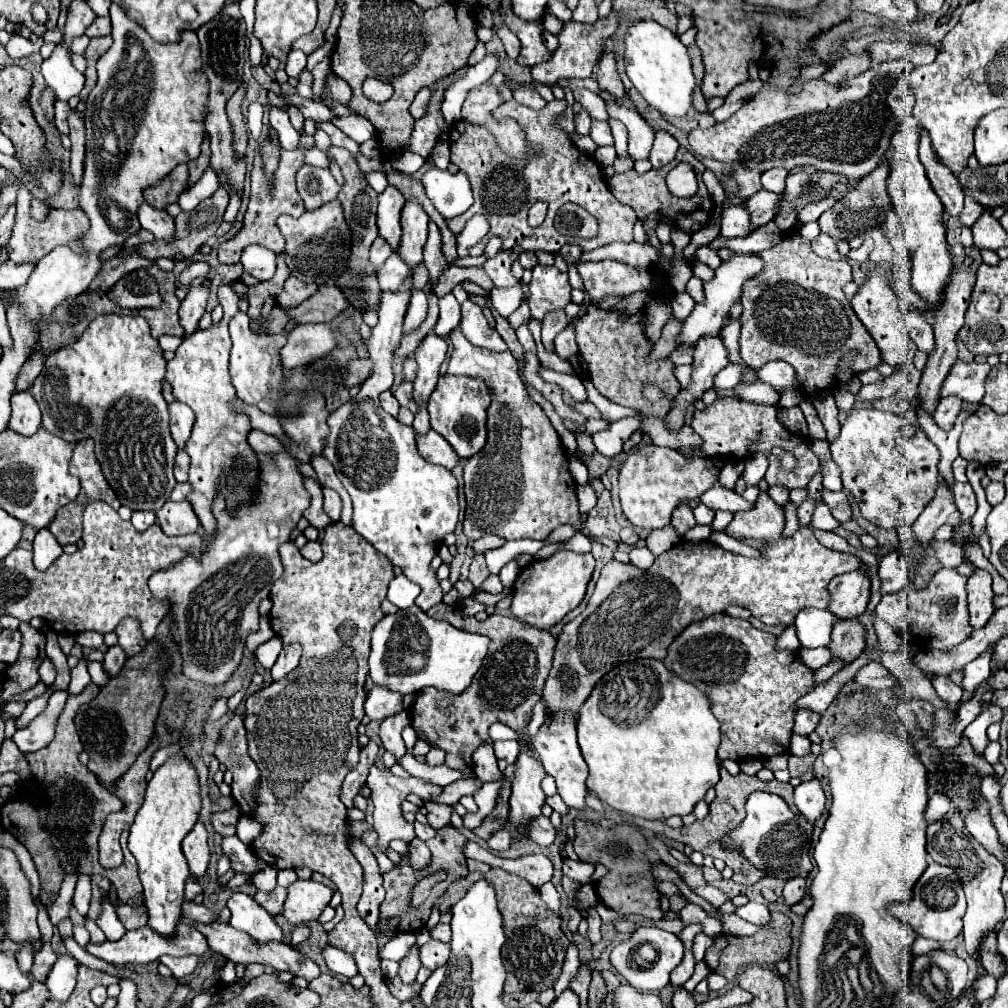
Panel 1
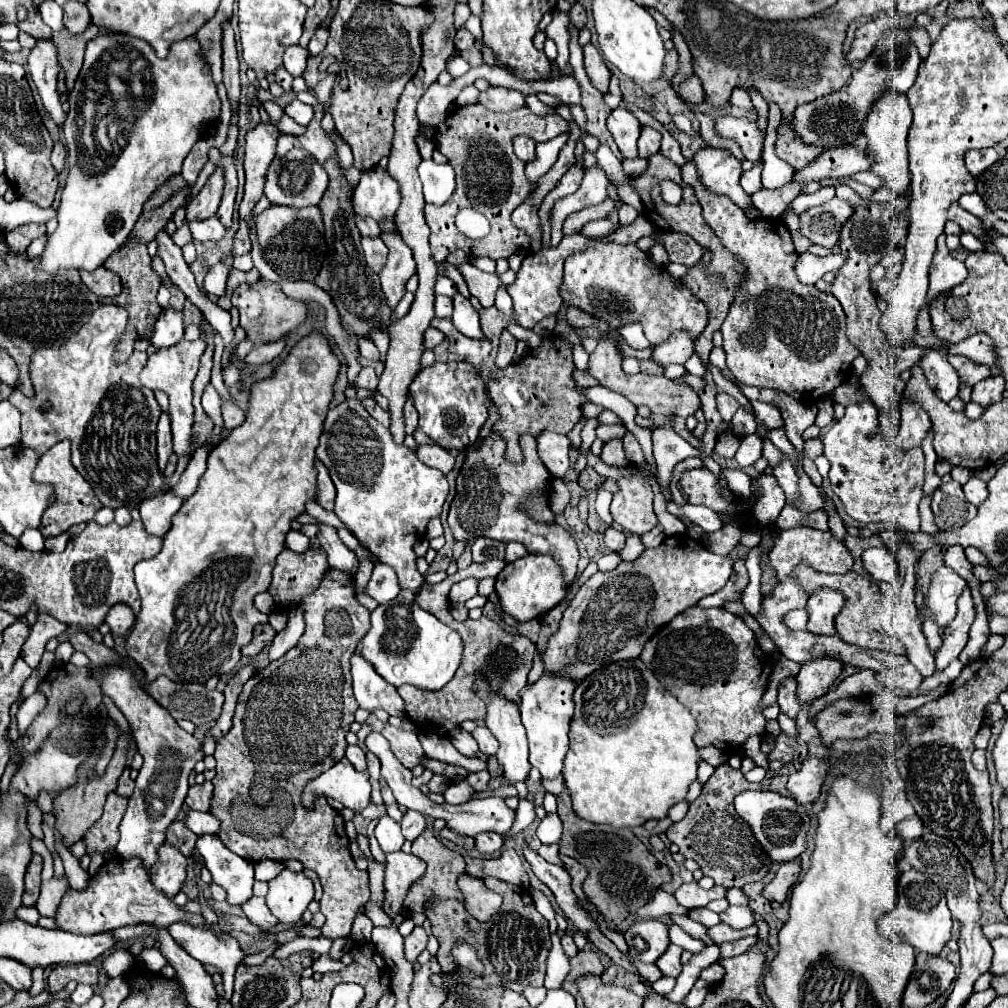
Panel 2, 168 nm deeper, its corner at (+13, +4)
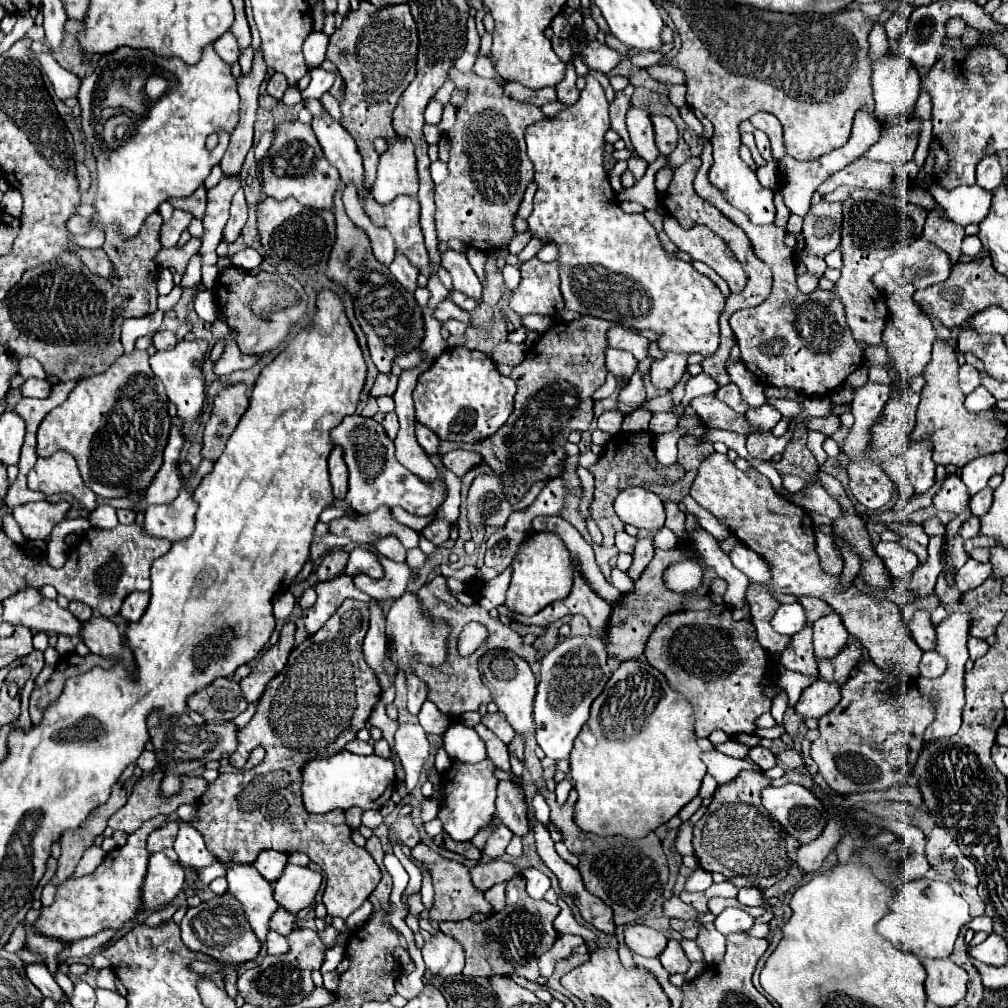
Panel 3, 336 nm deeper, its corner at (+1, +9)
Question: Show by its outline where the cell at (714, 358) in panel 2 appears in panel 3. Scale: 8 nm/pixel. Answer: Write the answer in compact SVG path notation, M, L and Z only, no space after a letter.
M740 360L730 362L726 366L726 372L730 376L730 382L734 382L740 388L740 394L750 408L758 408L758 406L766 404L764 384Z

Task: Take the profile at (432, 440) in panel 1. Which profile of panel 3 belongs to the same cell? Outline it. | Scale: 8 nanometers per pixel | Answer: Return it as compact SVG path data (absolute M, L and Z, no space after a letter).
M450 450L446 454L442 454L442 462L446 468L450 468L456 476L464 476L472 466L482 462L480 454L468 452L468 450Z

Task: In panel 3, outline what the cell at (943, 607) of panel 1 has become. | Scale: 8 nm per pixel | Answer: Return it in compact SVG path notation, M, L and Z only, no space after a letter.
M968 558L968 562L956 572L958 590L974 590L990 576L990 570L992 570L990 564L982 564L982 562Z

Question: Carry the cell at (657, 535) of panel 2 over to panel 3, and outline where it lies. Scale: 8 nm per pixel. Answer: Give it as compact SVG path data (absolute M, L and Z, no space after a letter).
M642 538L638 540L636 544L636 550L634 550L634 562L628 570L628 576L634 580L638 578L638 574L646 568L646 564L650 562L650 558L654 556L654 538Z

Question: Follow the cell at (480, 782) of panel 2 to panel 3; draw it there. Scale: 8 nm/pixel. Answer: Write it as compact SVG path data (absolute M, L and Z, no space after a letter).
M508 780L498 782L496 810L498 810L498 816L502 818L502 824L508 826L516 836L526 836L530 832L524 794Z

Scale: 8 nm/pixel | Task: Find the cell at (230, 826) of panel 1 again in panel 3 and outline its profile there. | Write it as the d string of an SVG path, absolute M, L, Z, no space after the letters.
M170 820L166 822L164 826L156 828L150 838L148 838L148 850L154 854L154 852L164 852L170 860L176 862L176 850L174 850L174 840L176 840L176 834L178 834L178 822L176 820Z

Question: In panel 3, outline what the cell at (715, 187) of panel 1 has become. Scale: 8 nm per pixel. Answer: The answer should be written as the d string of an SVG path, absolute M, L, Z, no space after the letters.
M668 164L660 169L655 176L655 187L657 192L660 194L667 191L668 186L672 180L673 172L668 166Z

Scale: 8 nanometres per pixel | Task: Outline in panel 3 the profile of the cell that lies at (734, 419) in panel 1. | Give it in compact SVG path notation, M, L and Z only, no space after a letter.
M726 384L726 386L722 386L718 392L716 392L716 398L720 398L722 402L726 402L732 410L736 410L738 414L746 414L746 410L748 410L748 406L742 402L742 398L740 398L740 390L738 390L738 386L736 384Z

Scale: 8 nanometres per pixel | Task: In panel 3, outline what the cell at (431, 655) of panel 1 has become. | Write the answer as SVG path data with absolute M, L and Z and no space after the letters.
M404 592L388 610L386 614L386 638L390 646L390 660L398 668L398 672L406 674L406 688L408 688L408 710L410 714L418 714L420 706L426 700L426 688L422 686L422 680L414 674L412 662L420 664L430 664L430 666L440 666L448 662L448 638L452 630L450 624L440 618L430 616L424 608L422 602L418 600L418 594L414 592Z

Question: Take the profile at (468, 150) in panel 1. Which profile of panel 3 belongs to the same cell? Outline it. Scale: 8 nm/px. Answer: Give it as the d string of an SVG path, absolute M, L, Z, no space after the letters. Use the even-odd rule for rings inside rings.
M454 68L450 70L448 78L452 78L452 80L456 82L456 88L466 86L470 94L468 94L466 104L460 106L460 108L456 110L456 124L448 130L448 142L450 142L450 146L452 146L452 148L450 148L450 160L448 160L448 166L450 166L450 178L448 178L442 186L436 186L436 228L438 228L438 238L440 238L440 242L448 242L448 240L452 240L452 238L458 238L458 240L462 240L468 248L478 248L478 250L482 250L484 254L492 254L494 250L500 250L504 244L508 246L508 244L512 242L512 238L516 236L516 230L514 230L514 216L516 216L518 206L520 206L520 188L526 188L528 182L532 180L532 162L530 162L528 156L526 156L524 128L530 126L530 124L534 124L534 122L544 120L546 116L542 114L542 110L540 110L538 106L532 106L532 104L520 104L520 102L514 102L514 100L506 98L504 92L502 92L502 86L498 86L498 84L492 82L492 80L484 80L484 78L480 78L480 76L476 76L476 78L466 78L466 74L462 74L462 72L454 70ZM482 220L486 220L488 226L482 226Z

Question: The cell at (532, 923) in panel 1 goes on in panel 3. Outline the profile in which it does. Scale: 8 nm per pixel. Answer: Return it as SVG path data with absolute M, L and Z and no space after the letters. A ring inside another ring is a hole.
M514 876L506 884L506 908L502 912L492 914L484 922L472 922L472 920L460 920L460 922L442 922L440 930L444 934L450 934L466 952L466 966L464 976L496 976L496 974L512 974L522 970L524 954L518 946L526 946L526 960L534 956L534 964L526 964L526 980L536 982L540 978L538 972L538 953L544 953L554 944L558 938L552 922L558 916L560 908L546 902L546 900L534 900L526 892L526 884L522 876ZM534 918L534 920L532 920ZM522 930L522 932L520 932ZM534 948L534 950L532 950ZM518 960L518 962L516 962Z

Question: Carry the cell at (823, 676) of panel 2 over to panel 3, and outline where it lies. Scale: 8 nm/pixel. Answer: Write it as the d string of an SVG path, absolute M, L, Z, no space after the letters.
M818 678L814 684L810 684L802 692L794 710L802 718L820 718L828 714L836 706L838 700L840 700L840 684Z

